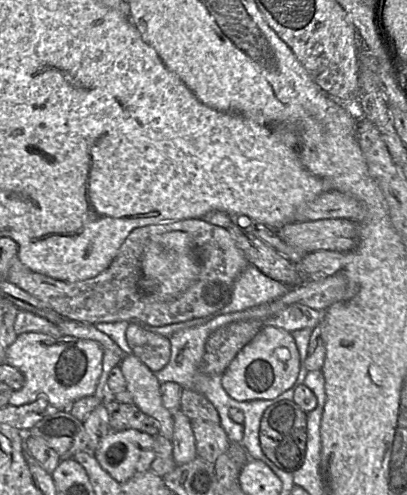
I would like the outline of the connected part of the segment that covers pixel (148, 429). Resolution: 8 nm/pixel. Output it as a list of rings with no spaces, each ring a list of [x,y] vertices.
[[[115,400],[106,405],[108,421],[112,430],[138,430],[140,432],[157,436],[159,428],[156,421],[143,413],[135,404],[124,404]]]

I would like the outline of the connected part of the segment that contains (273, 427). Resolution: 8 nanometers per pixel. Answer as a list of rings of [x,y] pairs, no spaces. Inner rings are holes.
[[[282,400],[269,406],[261,417],[259,442],[265,456],[278,468],[294,473],[304,463],[307,443],[307,413],[294,401]]]

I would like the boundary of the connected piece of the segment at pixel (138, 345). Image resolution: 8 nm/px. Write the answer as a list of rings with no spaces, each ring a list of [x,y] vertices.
[[[135,323],[127,327],[125,337],[132,354],[152,372],[160,371],[169,362],[171,344],[168,338],[147,331]]]

